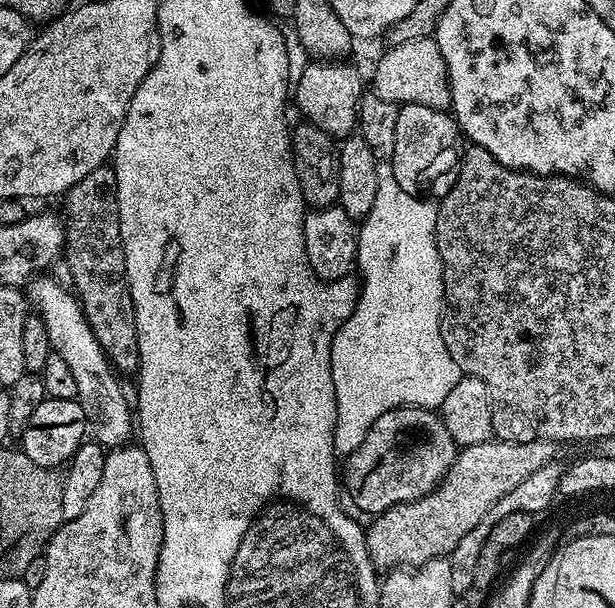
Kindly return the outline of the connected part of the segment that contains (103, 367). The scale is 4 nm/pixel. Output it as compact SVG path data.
M38 276L28 283L27 302L41 317L47 328L52 353L59 355L75 376L77 401L85 413L85 421L92 437L105 448L126 445L135 434L135 414L123 400L122 383L110 361L101 350L99 340L93 335L89 321L81 310L81 303L53 276Z

